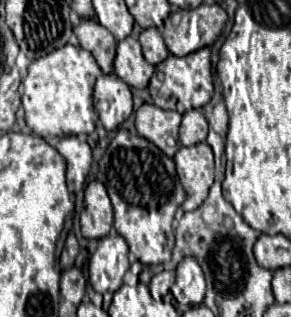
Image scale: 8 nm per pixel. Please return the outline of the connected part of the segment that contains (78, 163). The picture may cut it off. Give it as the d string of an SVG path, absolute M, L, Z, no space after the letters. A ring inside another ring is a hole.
M64 136L56 142L54 146L66 160L66 180L68 180L68 190L78 194L84 190L86 176L90 172L92 164L92 150L84 138L78 136Z

